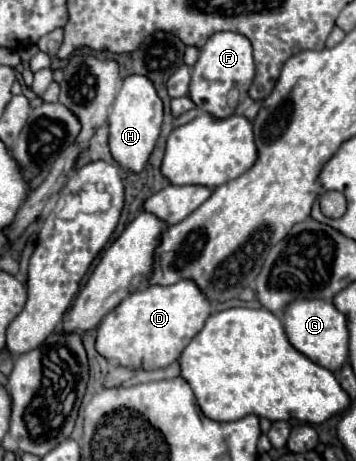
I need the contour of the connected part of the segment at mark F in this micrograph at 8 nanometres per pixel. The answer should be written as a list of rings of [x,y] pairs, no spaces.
[[[231,31],[215,33],[207,39],[203,49],[199,51],[197,63],[193,65],[189,97],[199,109],[211,113],[217,119],[225,119],[233,115],[233,109],[227,103],[229,91],[237,89],[241,99],[245,99],[253,77],[255,77],[255,63],[253,63],[253,51],[251,51],[249,39],[239,33],[231,33]]]

